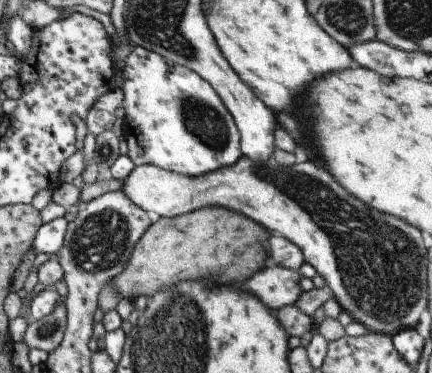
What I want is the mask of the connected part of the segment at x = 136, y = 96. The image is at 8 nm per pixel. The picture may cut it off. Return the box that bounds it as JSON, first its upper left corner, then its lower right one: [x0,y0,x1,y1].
[116,47,242,176]

